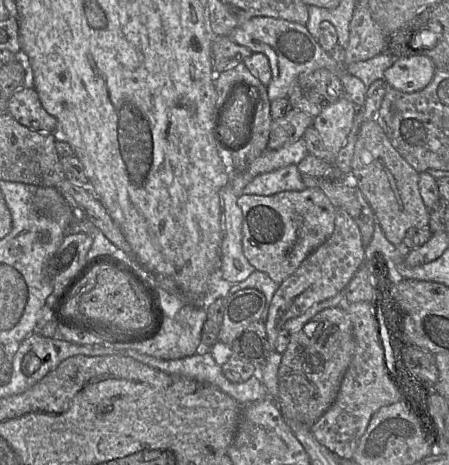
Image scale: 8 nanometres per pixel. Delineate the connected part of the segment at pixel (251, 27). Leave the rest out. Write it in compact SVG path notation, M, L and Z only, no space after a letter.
M257 16L236 27L228 37L235 43L249 48L253 53L263 53L268 58L272 77L267 85L267 92L271 102L288 98L289 91L300 74L319 68L328 69L340 79L344 95L358 108L362 107L365 102L367 86L357 77L351 75L343 63L336 62L330 52L322 49L305 25L283 19Z

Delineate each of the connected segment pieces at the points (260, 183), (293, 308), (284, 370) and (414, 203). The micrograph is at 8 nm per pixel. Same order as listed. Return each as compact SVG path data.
M290 164L256 176L243 190L243 195L270 196L283 191L302 191L304 184L298 166Z
M337 208L335 228L331 236L279 285L272 298L265 320L269 352L276 351L277 337L284 329L286 321L303 314L312 305L332 298L345 290L365 261L365 247L358 225L344 209Z
M342 306L321 310L298 331L292 332L278 369L278 394L275 401L284 420L285 418L293 419L310 429L334 403L354 353L353 324L349 314Z
M368 120L361 124L355 143L350 180L360 189L369 203L387 240L396 246L402 245L409 229L428 228L429 225L429 210L425 206L419 191L419 175L420 173L393 147L377 121Z

